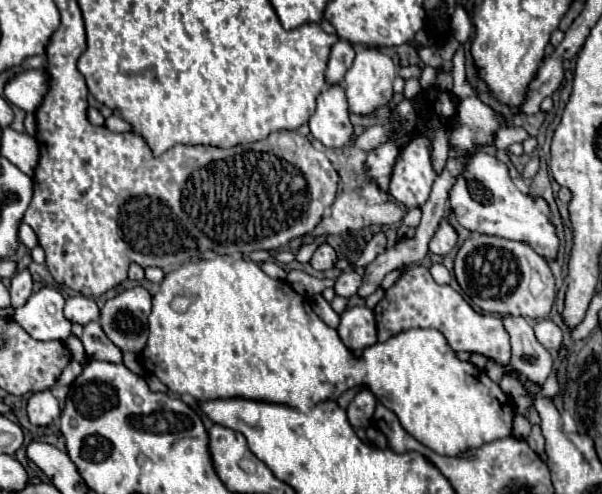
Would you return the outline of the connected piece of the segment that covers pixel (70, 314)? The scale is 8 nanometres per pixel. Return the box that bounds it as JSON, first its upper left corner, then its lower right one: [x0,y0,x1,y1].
[66,295,98,325]

